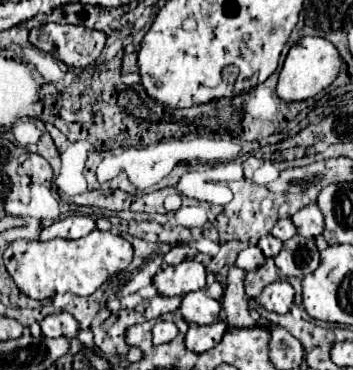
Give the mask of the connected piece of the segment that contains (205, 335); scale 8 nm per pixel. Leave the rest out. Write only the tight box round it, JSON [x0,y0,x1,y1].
[186,322,226,350]

